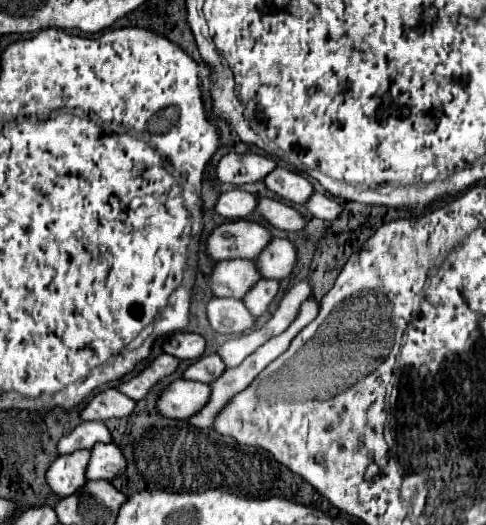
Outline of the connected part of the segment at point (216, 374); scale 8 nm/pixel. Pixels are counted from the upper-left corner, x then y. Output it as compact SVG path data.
M212 354L212 356L202 356L192 366L188 366L186 372L184 372L184 378L210 384L216 378L220 378L224 374L224 370L226 370L224 360L220 356L216 356L216 354Z

